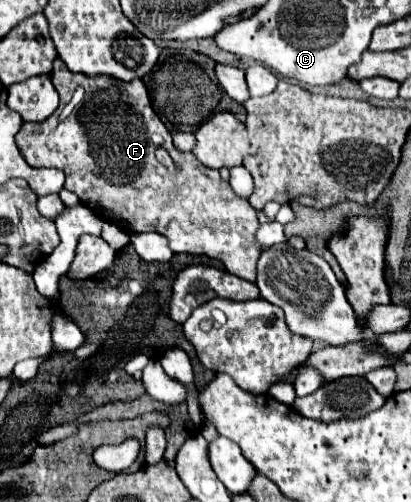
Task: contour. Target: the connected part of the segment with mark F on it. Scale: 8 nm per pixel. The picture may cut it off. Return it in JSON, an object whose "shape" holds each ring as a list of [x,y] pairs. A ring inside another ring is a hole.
{"shape":[[[61,59],[53,63],[51,79],[61,97],[59,109],[43,123],[23,123],[17,133],[17,147],[31,167],[61,169],[65,173],[65,189],[75,193],[81,203],[95,207],[93,211],[101,219],[115,223],[123,231],[159,233],[169,241],[173,253],[207,255],[221,261],[225,271],[245,281],[255,281],[257,257],[261,255],[261,247],[255,241],[259,229],[257,211],[247,199],[235,195],[231,185],[219,177],[217,169],[205,167],[193,153],[175,149],[169,129],[151,107],[143,81],[121,85],[121,81],[113,81],[111,77],[81,77],[81,73],[69,73]],[[79,89],[83,89],[81,101],[71,103]],[[67,105],[71,105],[69,113],[65,113]],[[157,149],[167,151],[171,157],[169,165],[163,165],[157,159]]]}

